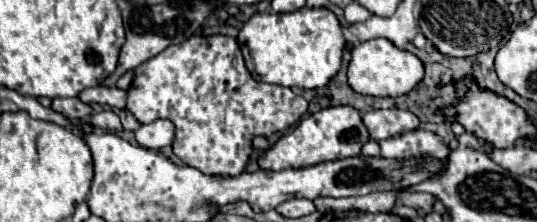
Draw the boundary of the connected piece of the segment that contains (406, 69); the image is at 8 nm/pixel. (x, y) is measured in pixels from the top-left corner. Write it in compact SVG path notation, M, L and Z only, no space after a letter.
M367 40L353 48L351 62L347 68L347 82L349 86L365 96L403 96L415 88L415 84L423 78L423 64L421 60L407 52L399 50L389 40Z

